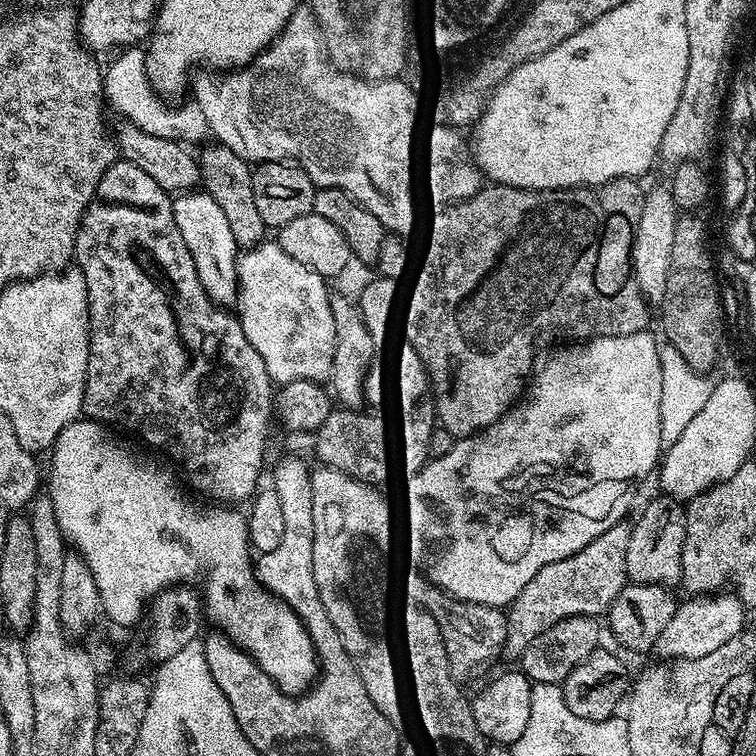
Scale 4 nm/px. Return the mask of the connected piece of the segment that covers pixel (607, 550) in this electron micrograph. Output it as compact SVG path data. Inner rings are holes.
M631 523L612 524L605 532L601 531L595 540L591 540L585 548L578 550L570 558L562 558L550 566L542 566L542 570L526 584L522 594L512 601L507 609L506 615L510 627L507 647L523 650L527 648L530 641L538 638L538 634L546 634L546 630L550 630L550 626L558 626L558 622L562 622L566 618L575 616L603 617L618 598L625 584L629 583L627 554L630 550L632 530Z

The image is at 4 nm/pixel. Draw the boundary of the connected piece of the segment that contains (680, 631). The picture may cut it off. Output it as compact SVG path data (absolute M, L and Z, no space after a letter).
M716 594L711 598L688 598L685 604L681 603L670 626L666 626L666 630L662 630L656 640L655 655L668 656L664 658L672 660L706 658L706 654L714 654L718 646L726 646L726 642L737 639L745 631L746 609L739 596L724 595L728 594Z

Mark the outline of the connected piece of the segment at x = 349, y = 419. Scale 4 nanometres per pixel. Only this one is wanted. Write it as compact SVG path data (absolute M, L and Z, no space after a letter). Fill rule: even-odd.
M332 410L314 429L312 448L321 465L337 468L356 480L383 485L388 476L388 424L380 416L367 416L356 410ZM340 411L340 412L336 412Z

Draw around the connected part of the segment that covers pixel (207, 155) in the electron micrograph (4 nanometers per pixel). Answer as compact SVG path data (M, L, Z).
M208 142L198 152L200 162L200 184L203 191L210 194L222 208L222 214L226 217L226 223L230 226L230 234L234 236L234 242L244 250L253 248L265 239L266 229L254 207L254 192L252 190L252 168L249 161L244 160L234 150L230 150L225 144Z

